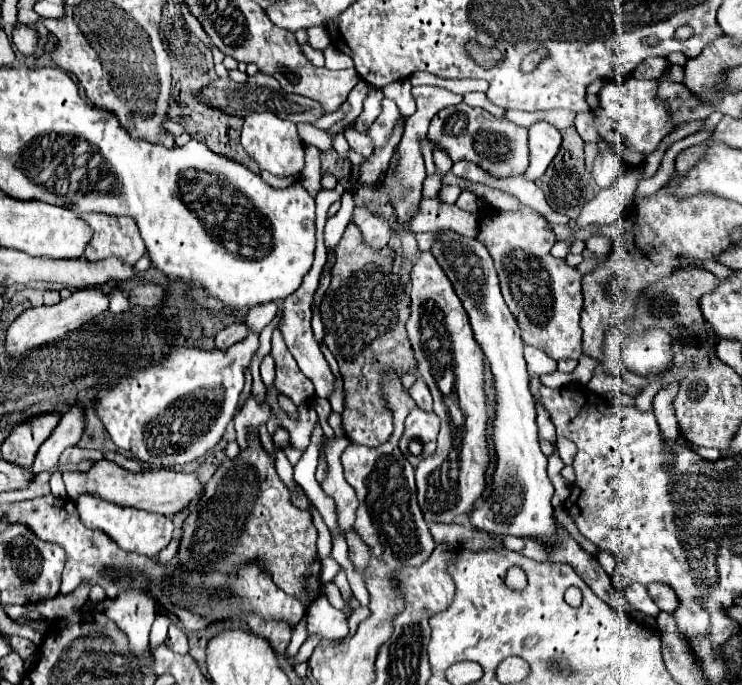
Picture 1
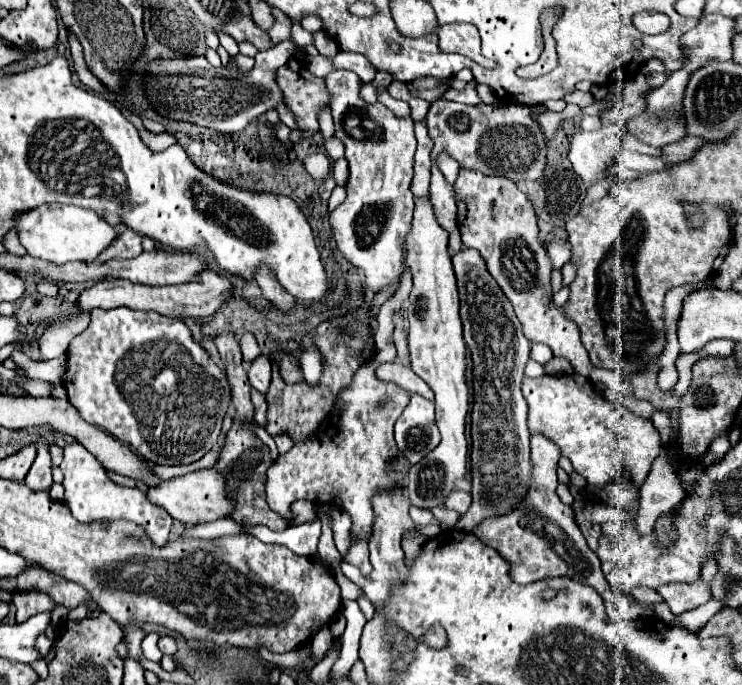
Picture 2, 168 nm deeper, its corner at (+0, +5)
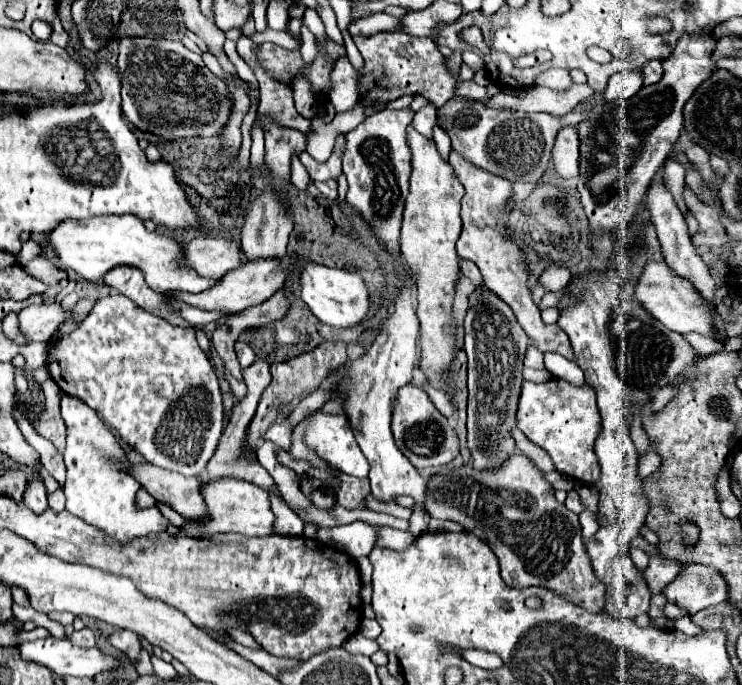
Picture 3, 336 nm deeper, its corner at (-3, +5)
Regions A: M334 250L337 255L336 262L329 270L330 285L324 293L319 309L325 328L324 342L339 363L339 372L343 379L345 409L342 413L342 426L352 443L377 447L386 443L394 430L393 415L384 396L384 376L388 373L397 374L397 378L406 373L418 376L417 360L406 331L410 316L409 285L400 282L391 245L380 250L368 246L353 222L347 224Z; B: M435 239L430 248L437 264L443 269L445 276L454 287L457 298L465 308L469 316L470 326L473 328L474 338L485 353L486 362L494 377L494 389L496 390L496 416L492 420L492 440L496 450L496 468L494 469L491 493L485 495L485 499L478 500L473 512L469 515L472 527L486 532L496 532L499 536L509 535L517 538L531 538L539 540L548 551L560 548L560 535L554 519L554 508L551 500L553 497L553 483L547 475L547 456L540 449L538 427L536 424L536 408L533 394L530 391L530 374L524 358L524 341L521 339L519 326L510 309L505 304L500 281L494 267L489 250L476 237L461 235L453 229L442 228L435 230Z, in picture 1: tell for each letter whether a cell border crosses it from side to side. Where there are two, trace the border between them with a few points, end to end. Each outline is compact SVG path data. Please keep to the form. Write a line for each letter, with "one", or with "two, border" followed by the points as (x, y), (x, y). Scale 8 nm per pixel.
A: one
B: one

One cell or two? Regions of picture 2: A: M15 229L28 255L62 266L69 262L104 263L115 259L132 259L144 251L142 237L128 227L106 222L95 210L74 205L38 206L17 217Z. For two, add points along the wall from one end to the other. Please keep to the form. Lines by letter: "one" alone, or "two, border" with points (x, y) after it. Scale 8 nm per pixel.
A: two, border (121, 228), (115, 239), (97, 257), (98, 260)

